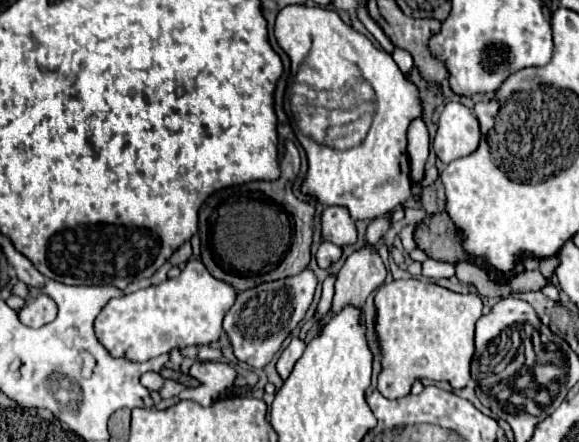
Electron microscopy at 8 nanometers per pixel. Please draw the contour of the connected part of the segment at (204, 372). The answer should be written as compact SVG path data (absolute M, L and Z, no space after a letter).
M195 363L189 371L191 377L199 379L201 383L209 383L217 387L217 391L223 391L233 385L235 381L235 369L229 363Z

